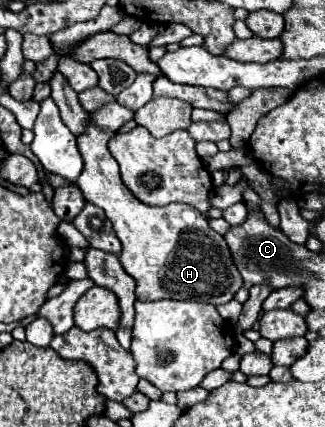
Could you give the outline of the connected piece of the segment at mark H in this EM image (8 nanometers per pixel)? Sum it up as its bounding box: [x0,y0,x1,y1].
[77,114,243,306]

